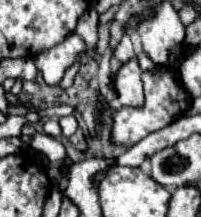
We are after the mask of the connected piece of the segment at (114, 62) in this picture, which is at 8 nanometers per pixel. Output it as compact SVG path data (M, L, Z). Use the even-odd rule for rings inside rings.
M131 29L123 35L123 41L119 43L119 47L115 49L115 53L113 53L113 57L111 57L111 75L117 73L117 69L119 69L123 63L127 63L129 59L135 57L133 45L131 45L131 41L129 41L129 33L131 33Z

